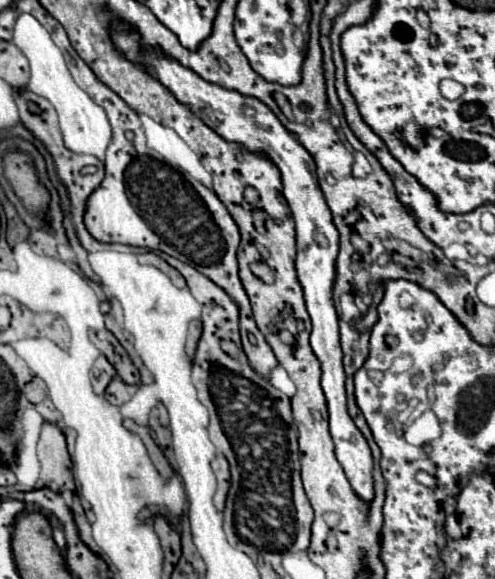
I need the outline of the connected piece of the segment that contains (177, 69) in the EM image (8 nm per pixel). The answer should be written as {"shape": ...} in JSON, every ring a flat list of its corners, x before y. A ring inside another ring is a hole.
{"shape":[[114,18,110,20,110,38,114,48,132,64,144,66,146,72,150,72,160,84,164,84,178,102,186,104,206,126,210,126,216,134,220,134,228,142,242,144,252,154,264,154,268,160,272,160,280,174,284,184,284,198,290,206,290,212,296,222,296,244,298,244,298,258,296,258,296,270,298,280,304,290,306,308,312,318,312,334,310,334,310,346,318,360,322,362,322,390,326,394,328,412,330,412,330,434,336,444,336,458,342,464,354,492,370,504,374,498,372,488,372,454,370,448,360,434,360,430,354,426,352,418,346,412,346,392,344,392,344,368,342,368,342,350,338,342,338,314,332,304,332,284,336,278,336,256,338,256,338,230,332,222,332,212,328,210,328,204,324,200,324,194,320,190,318,174,316,174,316,162,312,154,298,142,298,138,284,128,284,124,272,114,272,110,260,102,258,98,244,96,234,90,226,90,218,84,206,82,200,78,194,70,182,66,174,58,166,56,160,48,146,50,142,46,140,32,134,30,128,22]]}

